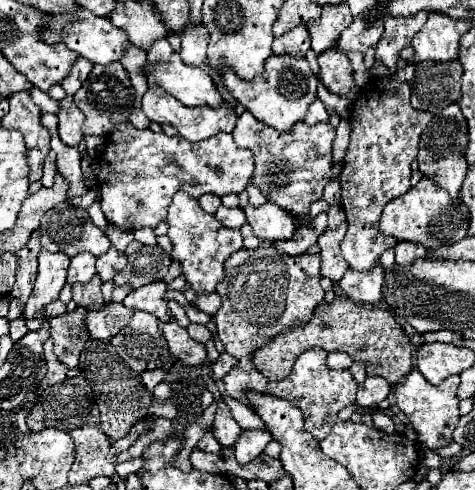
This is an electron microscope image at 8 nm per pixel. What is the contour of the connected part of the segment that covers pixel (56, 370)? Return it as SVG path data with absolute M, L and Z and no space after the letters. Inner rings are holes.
M51 338L44 343L43 350L47 364L47 373L46 378L40 382L40 390L38 390L38 392L44 392L44 390L46 390L48 386L52 386L52 384L63 382L80 374L80 368L66 368L64 364L60 364L60 362L56 360Z

